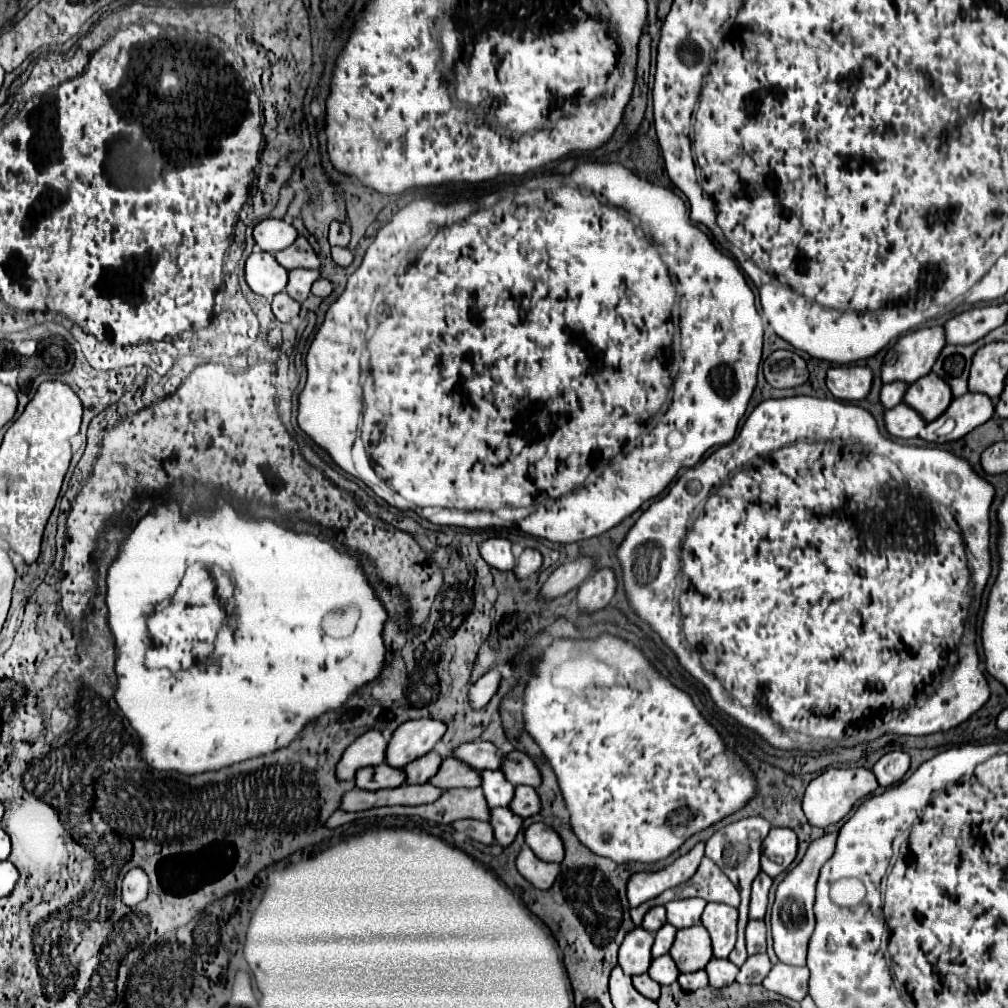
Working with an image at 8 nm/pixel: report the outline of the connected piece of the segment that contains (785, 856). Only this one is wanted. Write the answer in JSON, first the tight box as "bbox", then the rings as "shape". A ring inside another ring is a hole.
{"bbox":[760,827,798,877],"shape":[[[772,827],[762,843],[762,855],[760,855],[762,869],[770,877],[776,877],[794,861],[796,849],[798,849],[798,839],[792,829]]]}

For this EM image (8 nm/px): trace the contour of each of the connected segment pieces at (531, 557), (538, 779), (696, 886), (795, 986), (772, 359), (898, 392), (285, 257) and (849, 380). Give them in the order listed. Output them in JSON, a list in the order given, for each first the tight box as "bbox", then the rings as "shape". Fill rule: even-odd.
[{"bbox":[514,549,542,579],"shape":[[[524,549],[522,555],[518,557],[518,563],[514,567],[514,573],[518,579],[526,579],[532,573],[536,573],[542,565],[542,555],[538,549]]]},{"bbox":[502,751,542,787],"shape":[[[512,751],[512,753],[504,755],[502,771],[504,771],[506,779],[512,781],[512,785],[532,785],[532,787],[538,787],[542,783],[542,775],[538,773],[538,767],[522,751]]]},{"bbox":[630,857,740,925],"shape":[[[704,857],[700,861],[700,867],[694,873],[694,877],[690,877],[690,881],[684,881],[682,885],[676,885],[674,889],[666,889],[666,893],[660,893],[658,897],[642,903],[636,909],[630,909],[632,921],[634,921],[634,925],[640,925],[644,913],[650,907],[666,905],[668,901],[686,899],[686,897],[702,897],[706,901],[726,903],[730,907],[738,907],[738,903],[740,903],[738,889],[732,885],[732,881],[722,873],[722,869],[718,865],[714,865],[714,861]]]},{"bbox":[762,963,808,1001],"shape":[[[776,963],[762,981],[762,985],[794,1001],[802,1001],[808,995],[808,967],[792,967],[786,963]]]},{"bbox":[764,351,808,389],"shape":[[[774,351],[764,361],[764,377],[776,389],[798,387],[808,381],[808,367],[794,351]]]},{"bbox":[880,381,908,409],"shape":[[[892,381],[892,383],[886,383],[886,385],[882,387],[882,391],[880,391],[880,401],[882,401],[884,409],[896,407],[896,405],[902,401],[906,389],[908,389],[908,383],[904,383],[904,381]]]},{"bbox":[274,237,320,271],"shape":[[[298,237],[290,247],[274,253],[274,257],[288,271],[290,269],[318,269],[320,267],[320,259],[314,253],[314,249],[310,247],[306,237]]]},{"bbox":[826,367,874,401],"shape":[[[834,367],[828,371],[826,385],[830,393],[840,401],[860,401],[872,389],[874,373],[870,367]]]}]

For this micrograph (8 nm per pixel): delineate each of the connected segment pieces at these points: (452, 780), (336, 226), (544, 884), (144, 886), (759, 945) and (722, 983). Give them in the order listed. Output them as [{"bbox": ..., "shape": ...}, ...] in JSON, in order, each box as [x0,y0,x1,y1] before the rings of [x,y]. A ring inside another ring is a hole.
[{"bbox":[430,757,480,789],"shape":[[[448,757],[442,761],[438,773],[430,779],[432,785],[440,789],[454,789],[454,787],[480,787],[480,771],[472,769],[464,761],[456,757]]]},{"bbox":[330,221,350,247],"shape":[[[334,221],[330,225],[330,245],[340,245],[340,247],[348,247],[350,243],[350,225],[348,223],[338,223]]]},{"bbox":[516,847,560,889],"shape":[[[522,847],[516,859],[516,867],[538,889],[550,889],[560,873],[560,863],[540,861],[530,847]]]},{"bbox":[122,867,148,907],"shape":[[[134,867],[126,873],[122,883],[122,899],[128,907],[134,907],[136,903],[144,901],[148,893],[148,877],[142,867]]]},{"bbox":[746,919,766,955],"shape":[[[762,919],[748,921],[748,925],[746,925],[746,949],[748,949],[748,955],[766,953],[766,925]]]},{"bbox":[706,957,738,989],"shape":[[[712,957],[710,963],[706,965],[706,971],[710,975],[710,985],[716,987],[716,989],[720,989],[720,987],[726,987],[726,985],[734,983],[738,967],[732,961],[728,961],[728,959]]]}]

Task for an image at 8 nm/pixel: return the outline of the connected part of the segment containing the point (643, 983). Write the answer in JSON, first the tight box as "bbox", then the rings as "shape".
{"bbox":[632,973,660,1001],"shape":[[[648,973],[636,975],[636,977],[632,977],[632,981],[634,981],[636,991],[640,991],[644,997],[650,997],[650,999],[654,999],[654,1001],[660,997],[660,985],[658,985],[656,981],[652,981]]]}

